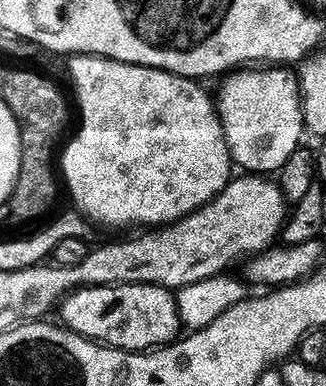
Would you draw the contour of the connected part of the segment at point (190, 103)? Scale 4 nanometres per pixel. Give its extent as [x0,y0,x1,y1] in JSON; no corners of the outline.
[59,54,231,228]

